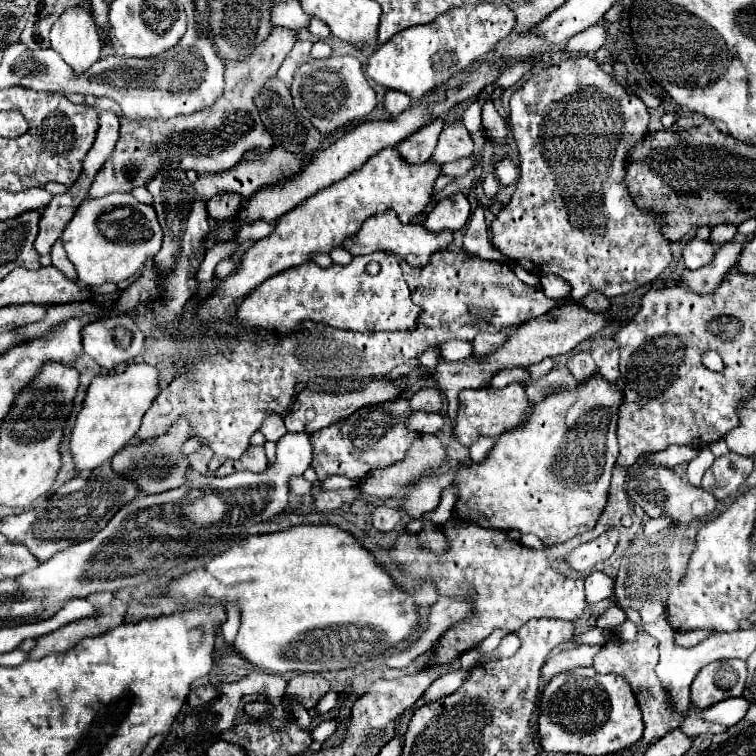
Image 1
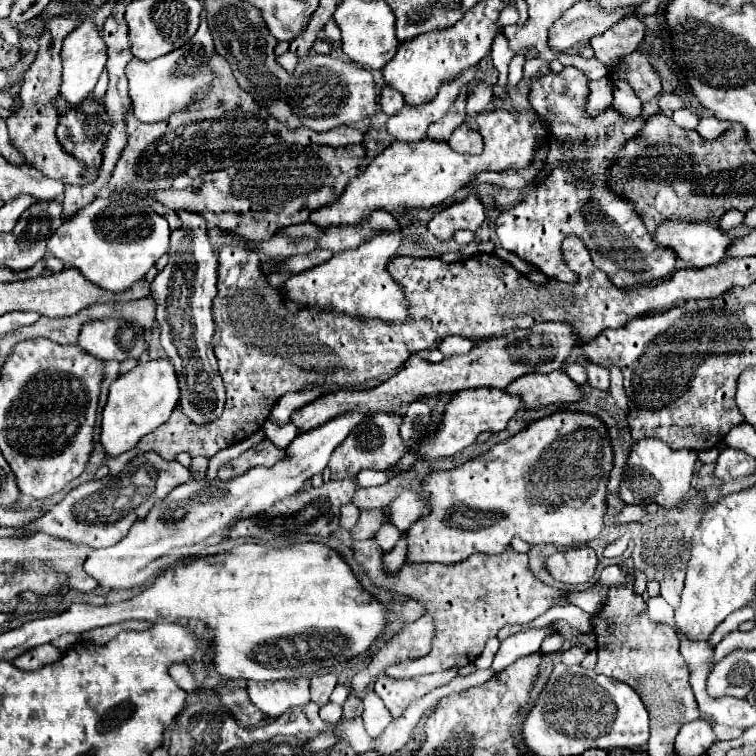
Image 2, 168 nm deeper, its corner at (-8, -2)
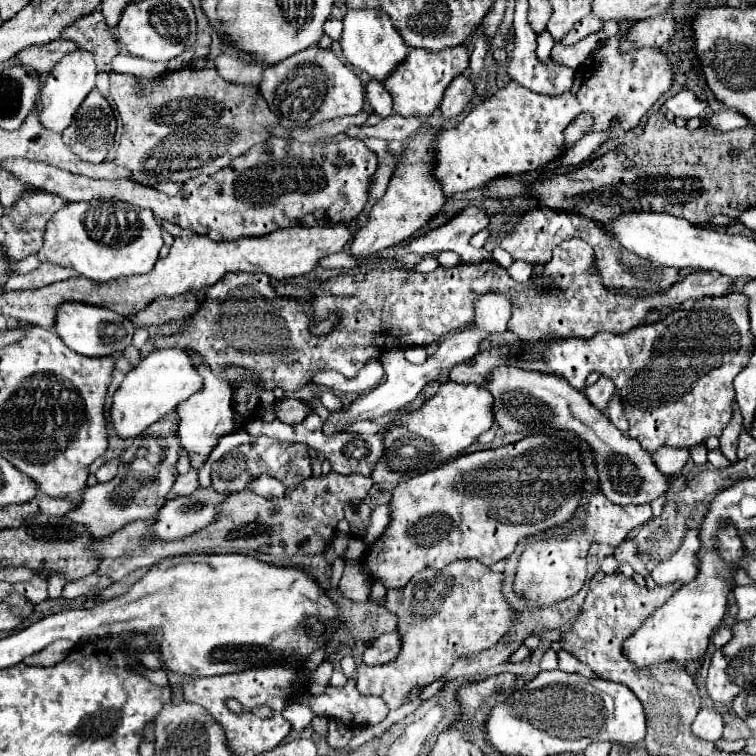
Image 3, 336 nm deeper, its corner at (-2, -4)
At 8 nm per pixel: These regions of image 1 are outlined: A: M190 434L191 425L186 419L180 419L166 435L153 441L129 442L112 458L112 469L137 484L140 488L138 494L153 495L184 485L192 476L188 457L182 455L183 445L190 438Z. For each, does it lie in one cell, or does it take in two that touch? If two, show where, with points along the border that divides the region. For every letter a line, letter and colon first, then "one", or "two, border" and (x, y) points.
A: one

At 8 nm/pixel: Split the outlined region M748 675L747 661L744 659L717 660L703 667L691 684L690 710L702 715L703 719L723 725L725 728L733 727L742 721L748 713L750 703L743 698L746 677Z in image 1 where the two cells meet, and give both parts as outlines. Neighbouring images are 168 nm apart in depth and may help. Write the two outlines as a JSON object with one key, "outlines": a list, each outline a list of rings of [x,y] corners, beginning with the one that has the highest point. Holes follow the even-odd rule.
{"outlines":[[[[744,659],[717,660],[703,667],[691,684],[692,705],[707,709],[730,697],[742,697],[748,675]]],[[[730,697],[719,701],[716,705],[707,709],[698,709],[690,704],[690,710],[702,715],[703,719],[723,725],[725,728],[733,727],[738,721],[742,721],[745,714],[748,713],[750,703],[742,697]]]]}

